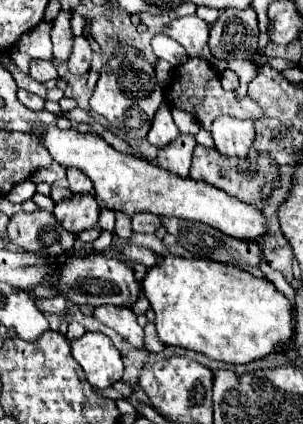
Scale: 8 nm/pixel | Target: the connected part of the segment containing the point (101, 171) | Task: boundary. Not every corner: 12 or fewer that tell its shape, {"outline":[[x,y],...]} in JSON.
{"outline":[[32,132],[100,202],[260,242],[260,208],[120,154],[96,134]]}

